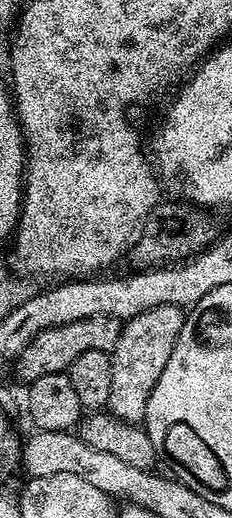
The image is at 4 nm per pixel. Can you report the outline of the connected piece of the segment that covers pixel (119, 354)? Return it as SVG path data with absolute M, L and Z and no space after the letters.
M160 305L122 324L119 343L111 354L111 395L107 409L112 416L126 423L144 422L147 399L151 399L151 391L155 383L159 383L159 375L163 375L167 359L171 359L171 351L175 351L175 343L184 322L182 306Z

